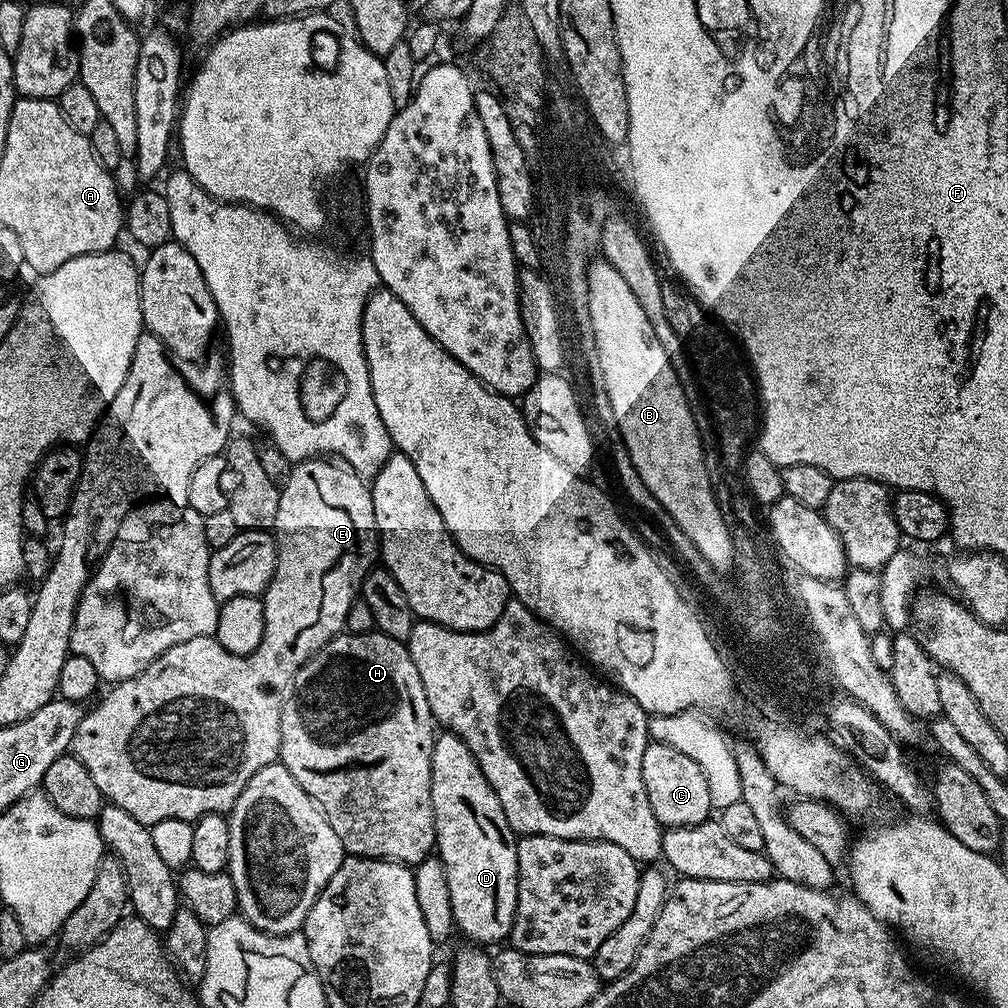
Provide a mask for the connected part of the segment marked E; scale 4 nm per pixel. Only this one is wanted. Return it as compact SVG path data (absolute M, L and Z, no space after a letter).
M313 458L301 460L295 465L290 478L280 489L278 502L278 518L274 529L276 537L276 565L274 574L268 583L268 589L262 594L264 602L264 633L262 642L258 642L258 650L248 656L230 654L220 645L215 635L190 638L190 642L182 642L170 650L163 652L152 664L146 665L134 678L121 680L108 692L108 697L97 706L88 710L77 728L72 740L71 751L86 766L90 776L97 783L98 790L111 803L126 810L138 822L149 826L162 822L163 819L184 819L195 822L201 816L212 813L227 814L231 812L238 794L262 770L262 766L277 763L280 754L280 719L284 709L284 701L290 692L290 685L296 679L296 672L322 646L326 646L335 636L345 631L344 623L350 606L360 596L360 585L365 576L372 571L378 556L378 537L376 535L376 519L374 518L374 502L372 489L354 469L343 462L332 458Z

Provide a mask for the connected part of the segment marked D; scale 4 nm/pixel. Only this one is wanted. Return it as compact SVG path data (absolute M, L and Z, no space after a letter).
M447 730L441 731L432 741L432 805L434 806L434 822L436 823L436 846L435 851L440 857L442 866L446 870L446 883L450 886L450 907L454 910L454 922L459 935L469 936L469 941L475 942L480 946L489 946L488 944L499 945L507 941L512 935L512 923L516 913L516 871L518 862L516 861L516 841L512 827L506 822L506 814L502 810L502 802L498 802L498 794L486 782L478 762L474 758L472 751L458 738L453 732Z

